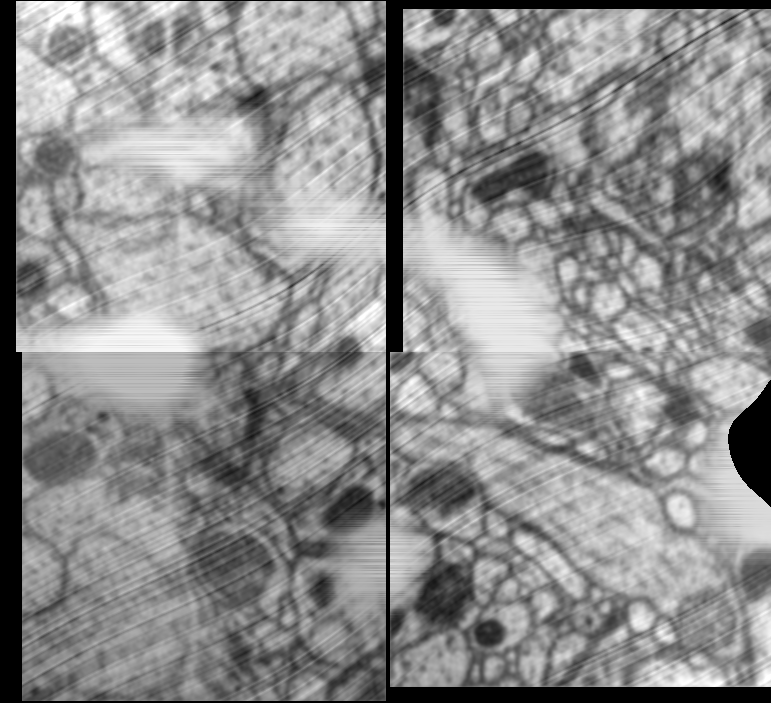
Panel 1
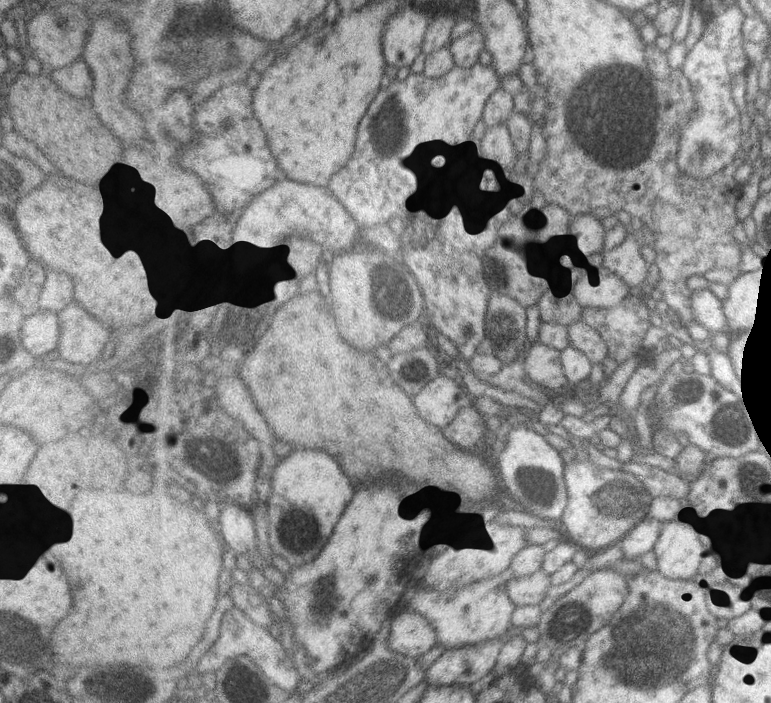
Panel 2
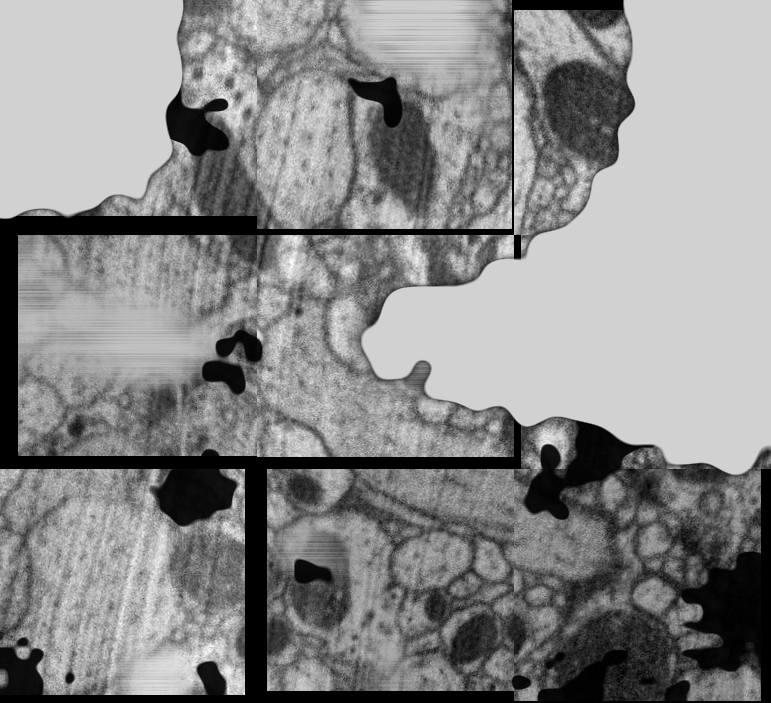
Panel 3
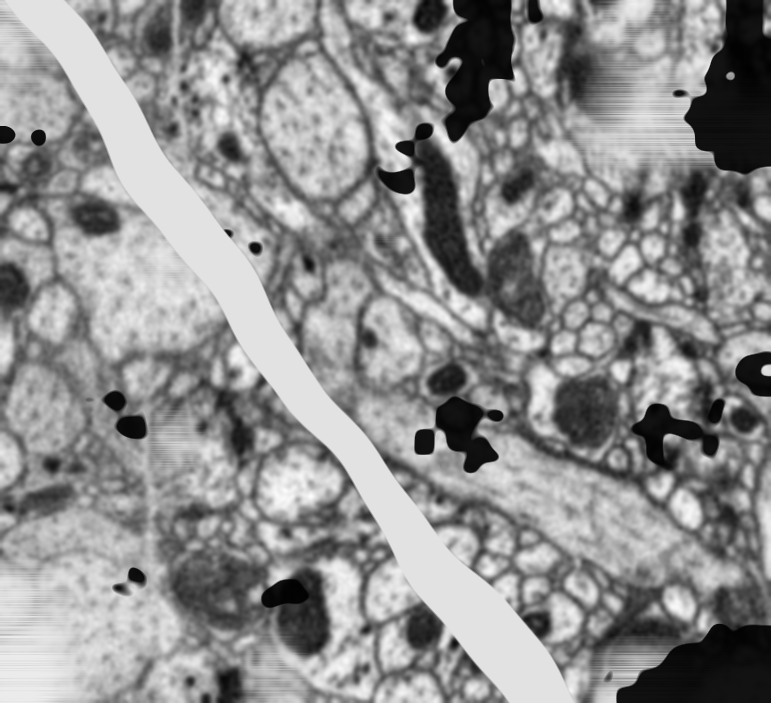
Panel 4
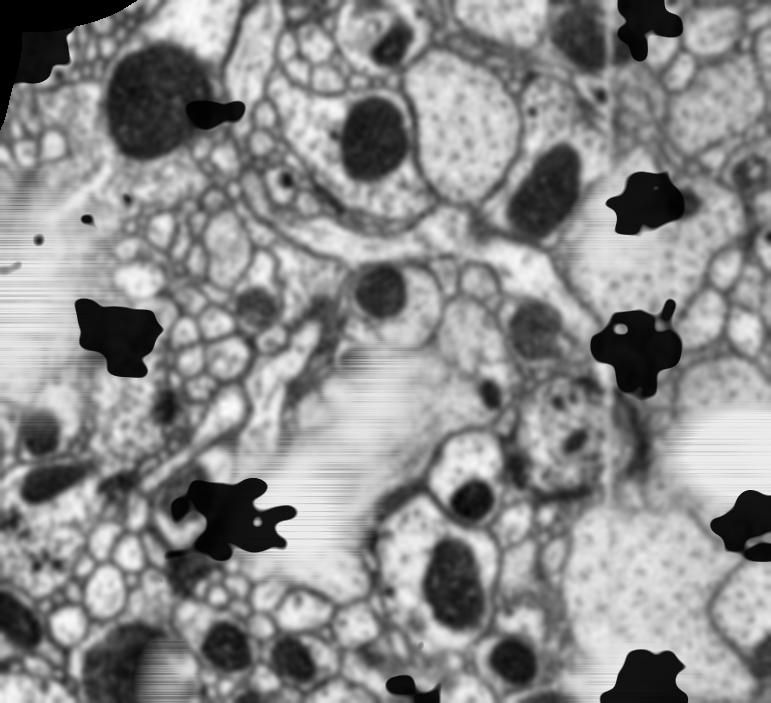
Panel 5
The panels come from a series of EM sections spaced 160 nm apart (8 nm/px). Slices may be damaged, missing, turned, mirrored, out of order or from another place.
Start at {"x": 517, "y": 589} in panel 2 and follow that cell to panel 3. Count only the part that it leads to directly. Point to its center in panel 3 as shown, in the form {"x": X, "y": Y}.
{"x": 490, "y": 564}

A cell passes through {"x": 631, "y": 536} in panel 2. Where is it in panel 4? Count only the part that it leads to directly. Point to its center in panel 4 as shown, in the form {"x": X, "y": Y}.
{"x": 687, "y": 509}

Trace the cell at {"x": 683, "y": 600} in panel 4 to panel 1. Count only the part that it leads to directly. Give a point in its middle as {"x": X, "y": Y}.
{"x": 643, "y": 617}

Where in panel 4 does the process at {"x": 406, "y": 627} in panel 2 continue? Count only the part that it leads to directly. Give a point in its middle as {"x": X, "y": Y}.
{"x": 400, "y": 643}

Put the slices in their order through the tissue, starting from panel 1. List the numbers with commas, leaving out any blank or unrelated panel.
1, 4, 3, 5, 2

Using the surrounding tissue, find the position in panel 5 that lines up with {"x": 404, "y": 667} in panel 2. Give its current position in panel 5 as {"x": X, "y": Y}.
{"x": 367, "y": 653}

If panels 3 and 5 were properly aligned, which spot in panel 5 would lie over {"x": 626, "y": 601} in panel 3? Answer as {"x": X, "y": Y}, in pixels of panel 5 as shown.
{"x": 125, "y": 610}

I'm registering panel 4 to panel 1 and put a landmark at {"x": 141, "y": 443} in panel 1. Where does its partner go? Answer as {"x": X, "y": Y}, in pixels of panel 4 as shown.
{"x": 125, "y": 480}

